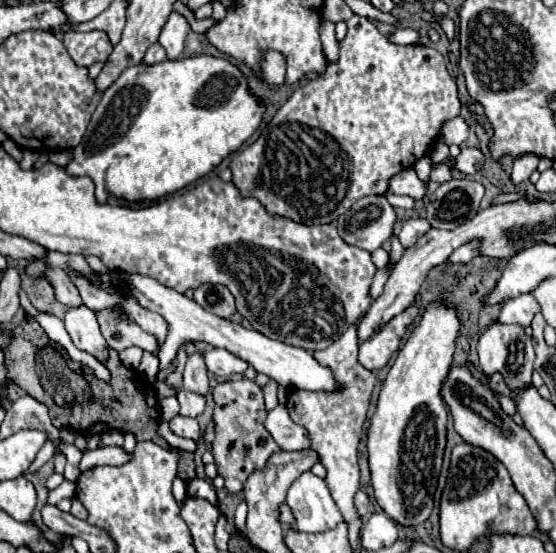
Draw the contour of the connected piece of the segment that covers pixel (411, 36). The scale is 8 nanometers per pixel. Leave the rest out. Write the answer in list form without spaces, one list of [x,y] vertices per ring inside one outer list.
[[[399,29],[399,31],[395,31],[395,33],[389,37],[389,41],[397,43],[397,45],[417,43],[417,39],[419,39],[419,35],[417,35],[413,29]]]

